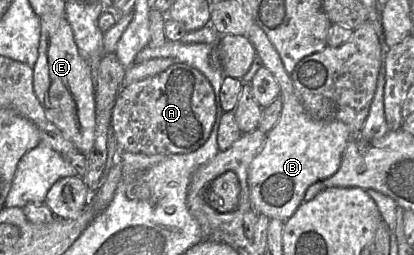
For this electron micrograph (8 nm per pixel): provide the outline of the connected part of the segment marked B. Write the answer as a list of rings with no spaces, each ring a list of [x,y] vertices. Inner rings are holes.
[[[254,23],[247,38],[276,78],[283,109],[276,125],[267,133],[262,149],[253,159],[248,174],[252,208],[270,219],[288,220],[304,201],[307,188],[313,183],[331,177],[341,166],[348,142],[353,138],[349,127],[341,121],[319,122],[304,110],[295,92],[293,80],[284,68],[280,55],[265,32]]]

